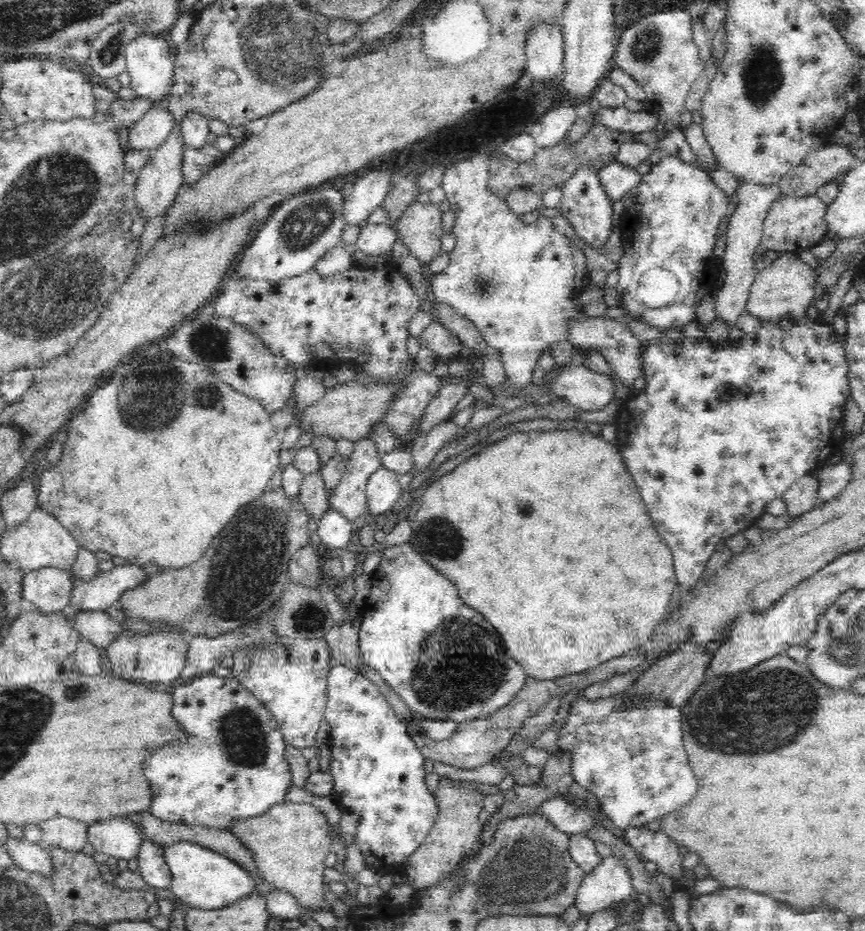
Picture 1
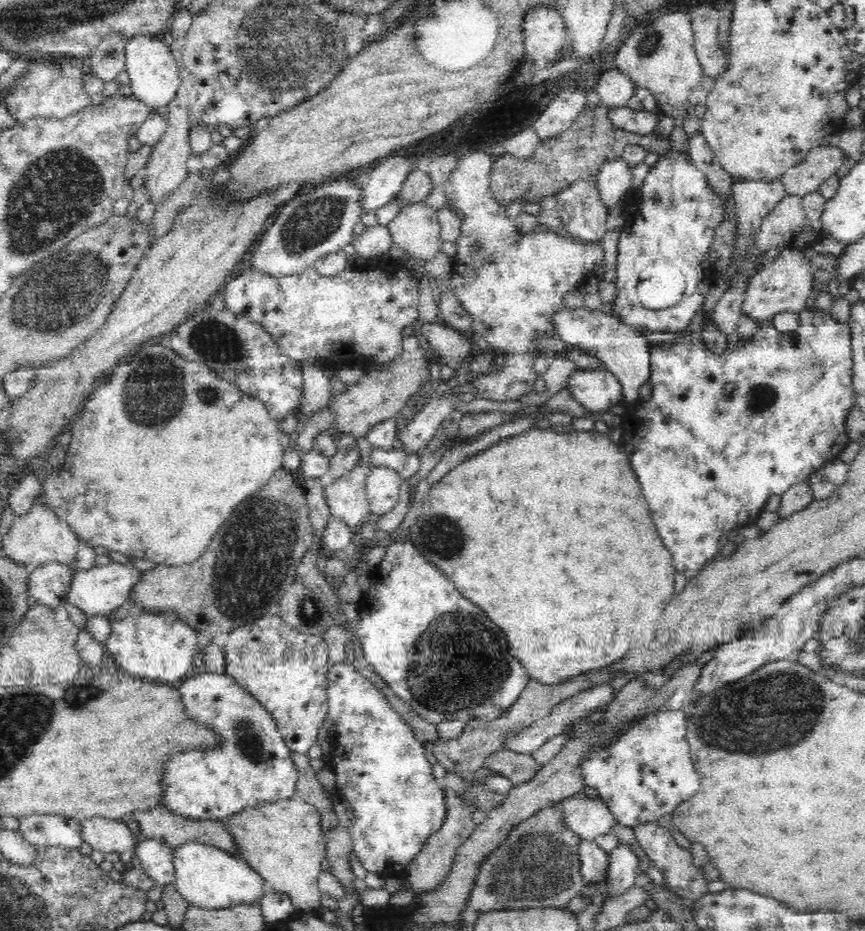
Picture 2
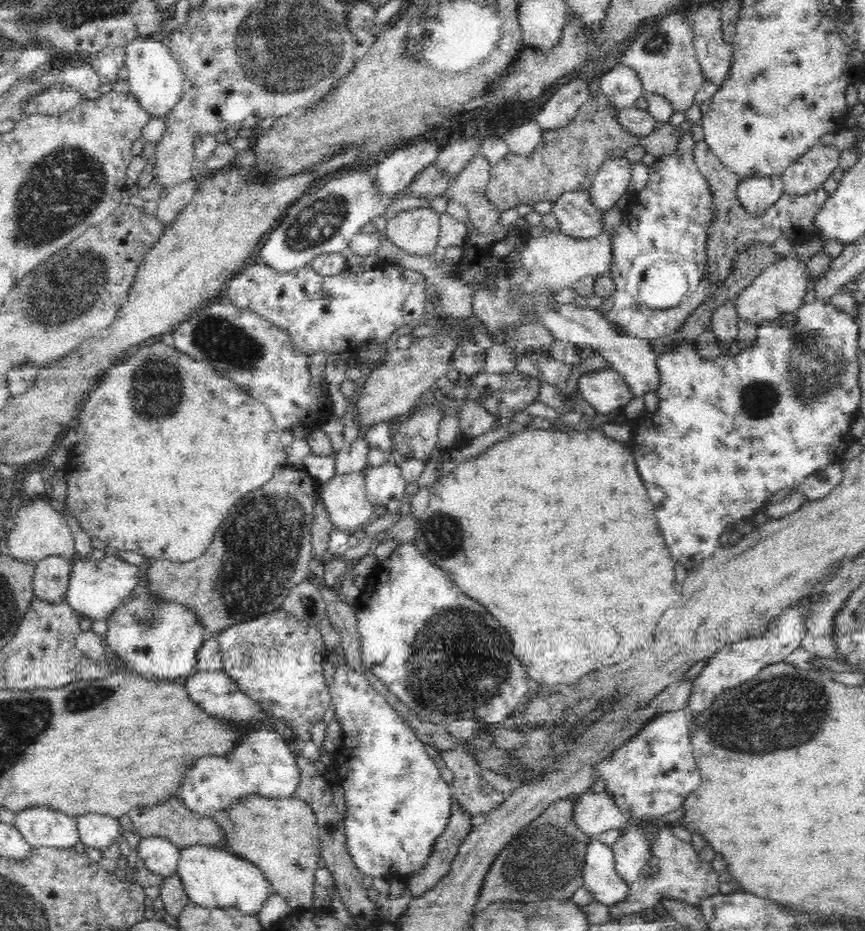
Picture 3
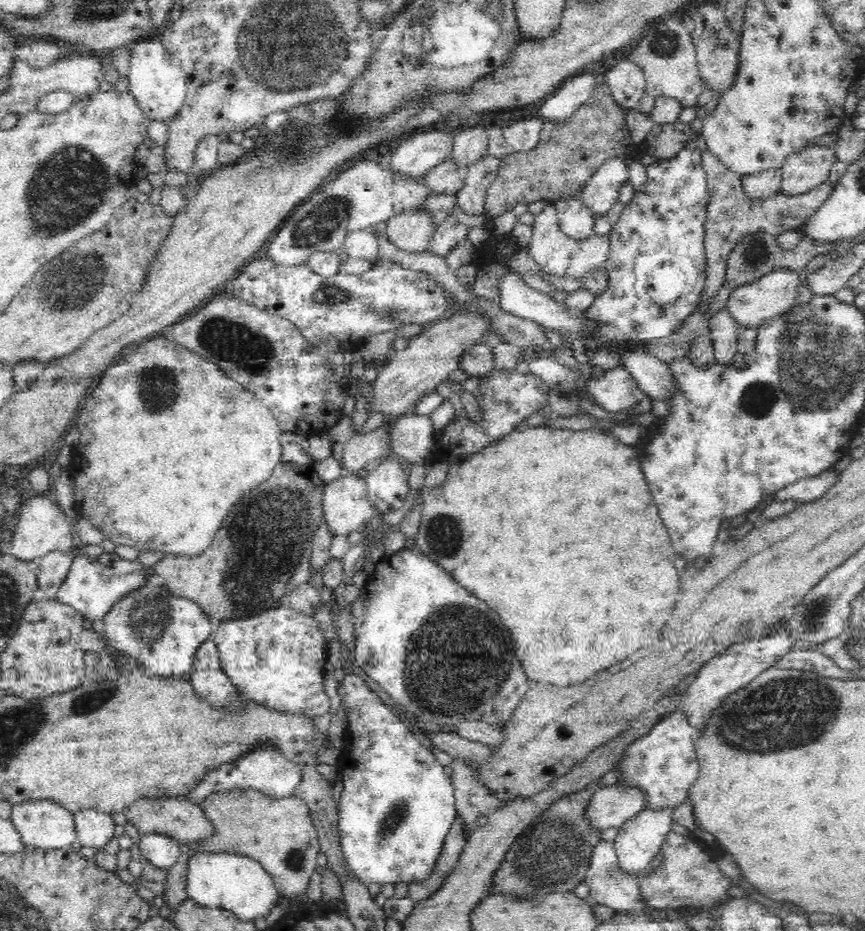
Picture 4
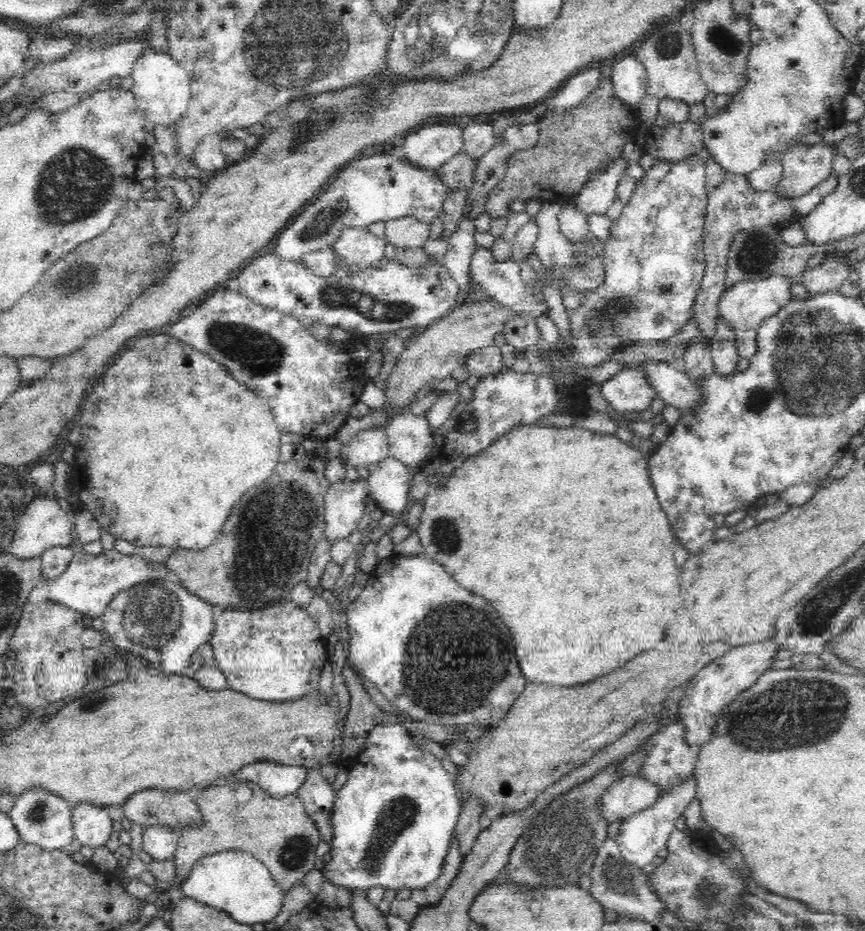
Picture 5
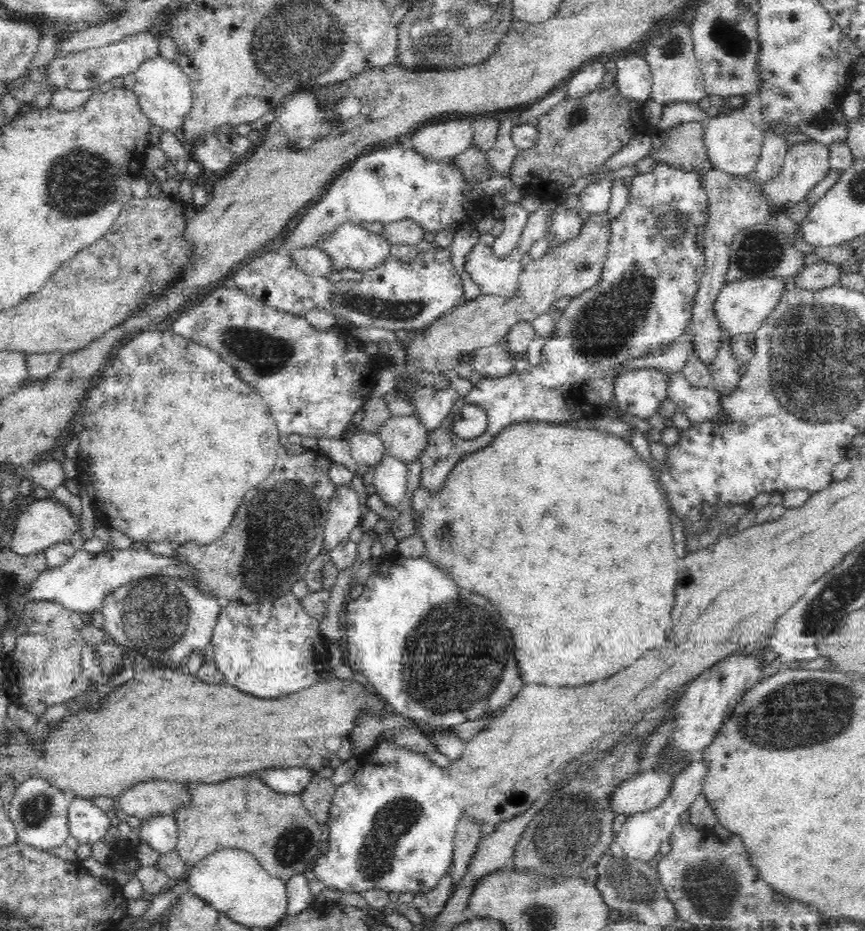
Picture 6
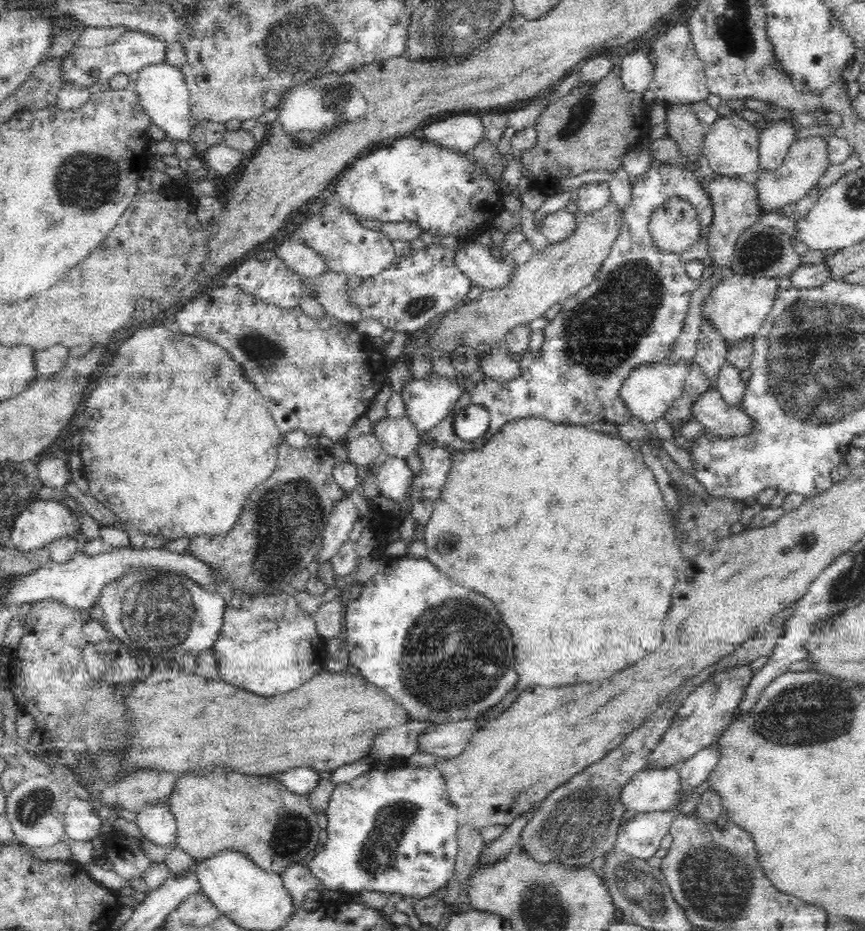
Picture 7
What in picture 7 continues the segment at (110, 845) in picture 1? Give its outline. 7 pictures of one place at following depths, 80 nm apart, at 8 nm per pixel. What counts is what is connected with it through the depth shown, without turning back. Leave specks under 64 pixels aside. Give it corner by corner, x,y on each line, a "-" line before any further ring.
72,796
63,818
65,836
70,840
88,842
100,836
102,820
94,810
95,805

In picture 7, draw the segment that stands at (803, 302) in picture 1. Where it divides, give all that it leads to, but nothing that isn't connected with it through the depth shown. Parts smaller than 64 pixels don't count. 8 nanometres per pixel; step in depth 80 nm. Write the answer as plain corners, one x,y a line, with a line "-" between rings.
740,273
733,275
732,278
728,277
719,282
701,306
702,316
710,322
710,326
714,327
718,335
722,336
727,348
752,338
760,331
771,312
779,288
779,282
775,278

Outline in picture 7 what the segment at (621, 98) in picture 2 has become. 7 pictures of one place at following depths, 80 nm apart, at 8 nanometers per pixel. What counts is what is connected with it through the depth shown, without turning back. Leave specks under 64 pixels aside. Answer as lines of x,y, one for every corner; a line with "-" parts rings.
636,50
622,60
622,82
626,89
643,94
653,81
654,63
646,50

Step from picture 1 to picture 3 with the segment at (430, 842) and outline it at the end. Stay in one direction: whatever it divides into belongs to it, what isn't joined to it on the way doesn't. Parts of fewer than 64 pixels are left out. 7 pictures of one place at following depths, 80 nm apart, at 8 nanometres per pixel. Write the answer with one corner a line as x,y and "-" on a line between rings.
454,802
448,826
442,832
442,836
438,838
433,856
430,857
426,869
404,881
410,888
413,898
418,898
432,890
448,875
462,843
472,828
471,817
458,807
458,803

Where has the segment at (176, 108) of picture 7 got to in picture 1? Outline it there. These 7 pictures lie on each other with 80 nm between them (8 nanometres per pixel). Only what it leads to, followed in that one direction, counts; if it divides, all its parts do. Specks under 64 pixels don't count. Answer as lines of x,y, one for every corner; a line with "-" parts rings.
138,34
125,49
127,73
131,76
131,88
135,96
149,100
154,105
165,105
174,88
175,59
170,54
170,47
162,36

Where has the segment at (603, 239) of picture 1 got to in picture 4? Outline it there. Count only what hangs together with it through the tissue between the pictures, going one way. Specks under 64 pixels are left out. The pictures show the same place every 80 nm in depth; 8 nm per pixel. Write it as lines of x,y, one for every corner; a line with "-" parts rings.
577,195
564,196
553,203
561,230
568,238
584,240
595,234
596,215
581,204
581,199

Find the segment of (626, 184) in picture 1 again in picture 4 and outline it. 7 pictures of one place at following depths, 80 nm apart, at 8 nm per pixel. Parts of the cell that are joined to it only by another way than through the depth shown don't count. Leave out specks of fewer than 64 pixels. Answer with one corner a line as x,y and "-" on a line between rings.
621,157
608,159
578,193
581,204
596,216
607,214
618,200
622,184
629,180
631,161
631,158

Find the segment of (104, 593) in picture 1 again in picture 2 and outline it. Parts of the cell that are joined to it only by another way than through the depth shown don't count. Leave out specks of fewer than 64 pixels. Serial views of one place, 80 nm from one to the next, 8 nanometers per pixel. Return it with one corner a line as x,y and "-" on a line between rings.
110,561
104,565
92,565
85,569
74,569
70,583
68,600
84,612
86,617
108,616
122,604
125,604
143,573
132,563

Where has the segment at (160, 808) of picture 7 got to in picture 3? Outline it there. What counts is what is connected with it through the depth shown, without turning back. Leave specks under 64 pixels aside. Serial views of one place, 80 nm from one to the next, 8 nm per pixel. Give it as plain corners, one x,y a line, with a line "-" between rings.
146,837
135,839
138,858
143,858
145,866
155,874
168,878
177,872
181,848
164,837

